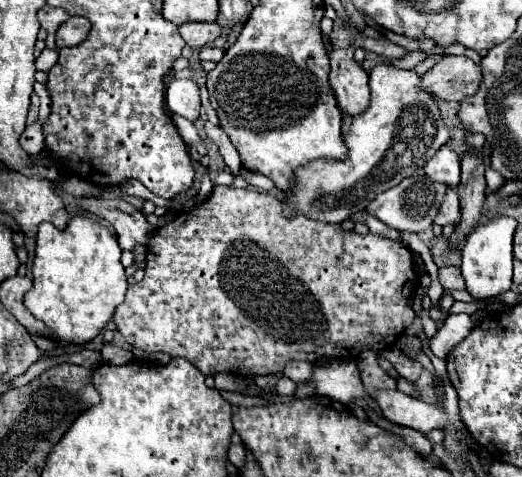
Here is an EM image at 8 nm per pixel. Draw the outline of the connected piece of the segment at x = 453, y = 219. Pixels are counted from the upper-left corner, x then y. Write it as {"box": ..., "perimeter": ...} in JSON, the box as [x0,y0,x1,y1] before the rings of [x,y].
{"box":[435,189,461,227],"perimeter":[[[447,189],[445,199],[439,207],[439,213],[435,217],[435,223],[445,227],[445,225],[453,225],[457,227],[461,221],[461,205],[459,205],[459,195],[455,189]]]}

